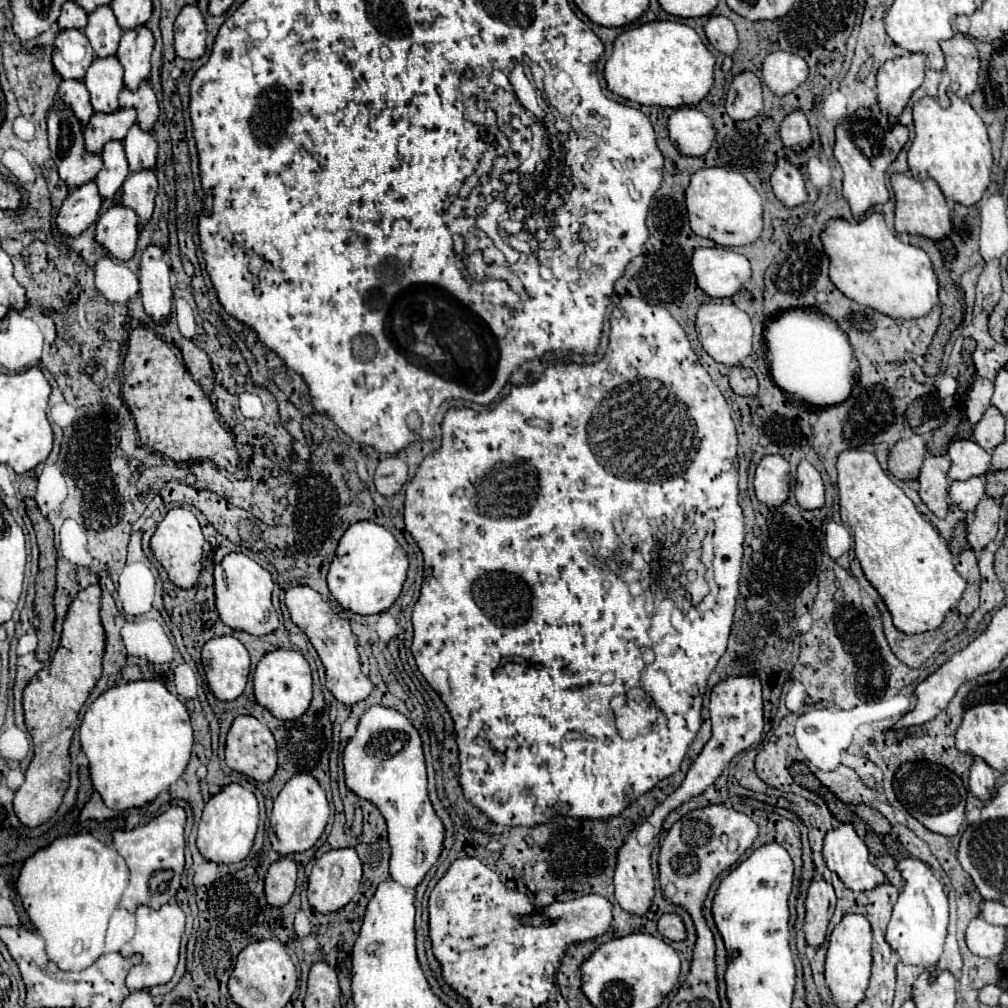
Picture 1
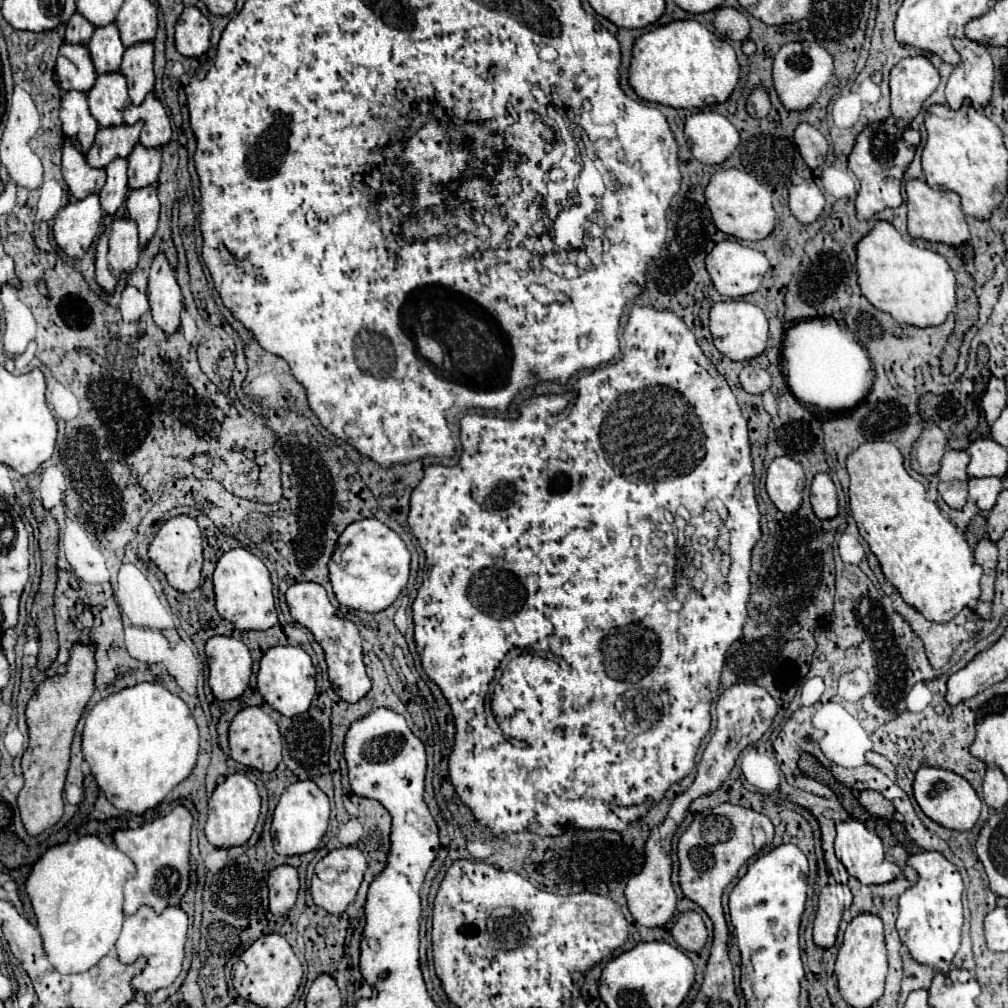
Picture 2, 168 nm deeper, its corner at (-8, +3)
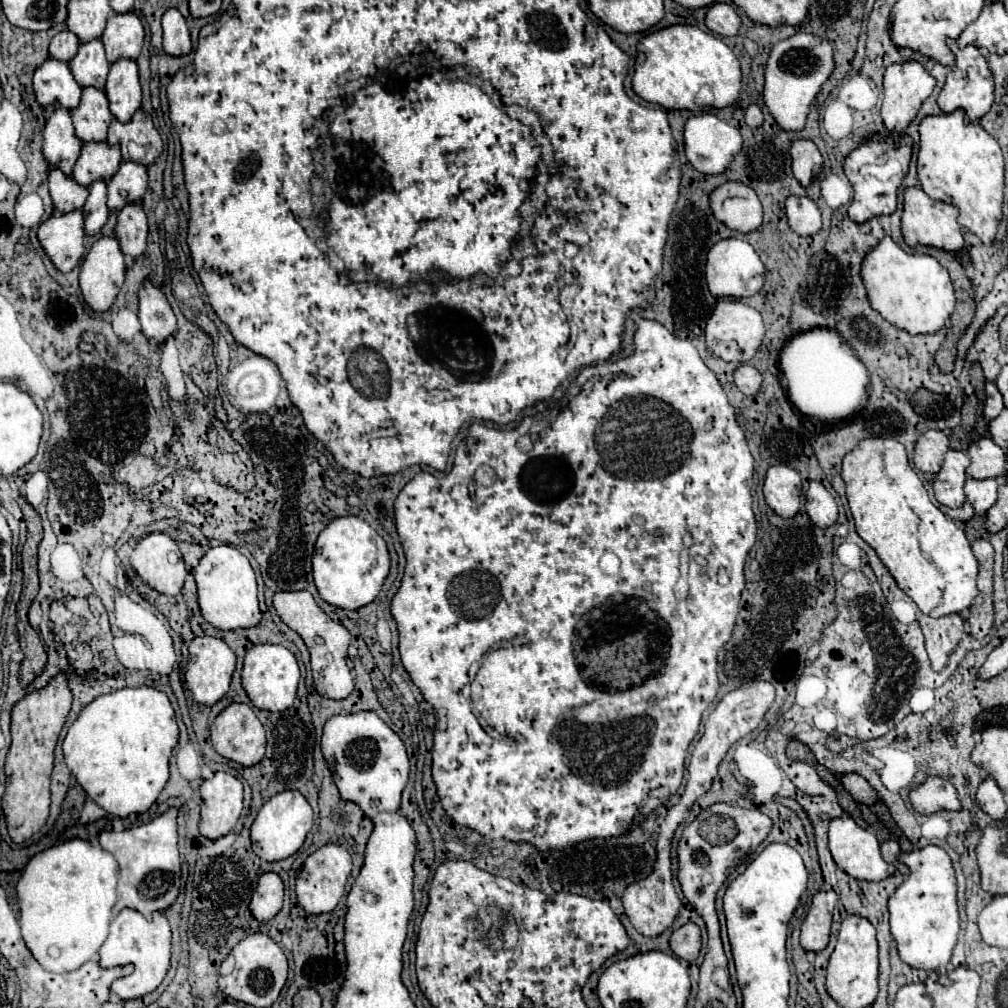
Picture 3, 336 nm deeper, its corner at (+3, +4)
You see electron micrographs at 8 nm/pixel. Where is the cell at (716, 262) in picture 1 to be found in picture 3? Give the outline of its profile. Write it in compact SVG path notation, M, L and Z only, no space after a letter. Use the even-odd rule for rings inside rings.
M736 238L720 240L708 252L706 284L714 296L732 296L732 298L752 296L764 284L764 264L760 262L758 254L754 252L754 248L748 242L736 240Z

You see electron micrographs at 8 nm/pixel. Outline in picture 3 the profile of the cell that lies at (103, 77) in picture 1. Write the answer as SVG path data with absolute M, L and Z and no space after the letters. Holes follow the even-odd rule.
M88 86L82 90L80 104L72 110L74 130L82 142L100 142L108 136L108 124L112 120L110 102L104 90Z

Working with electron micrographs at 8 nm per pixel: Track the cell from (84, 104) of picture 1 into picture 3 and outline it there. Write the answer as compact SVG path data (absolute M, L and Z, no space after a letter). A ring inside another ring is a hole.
M56 108L48 114L42 150L44 150L44 158L52 166L60 166L64 174L72 174L74 164L82 150L82 142L74 132L70 110Z

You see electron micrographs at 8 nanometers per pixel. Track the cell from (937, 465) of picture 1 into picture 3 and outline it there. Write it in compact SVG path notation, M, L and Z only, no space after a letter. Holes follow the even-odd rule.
M960 450L946 452L942 468L934 478L934 496L940 504L950 508L960 508L966 502L962 488L964 488L968 464L970 458L966 452Z

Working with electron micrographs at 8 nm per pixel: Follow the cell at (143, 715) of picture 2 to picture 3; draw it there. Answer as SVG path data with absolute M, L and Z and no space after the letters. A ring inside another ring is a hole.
M122 688L92 700L68 728L64 738L64 758L86 794L106 812L126 818L128 814L146 812L168 782L170 754L178 744L178 722L168 696L156 688Z

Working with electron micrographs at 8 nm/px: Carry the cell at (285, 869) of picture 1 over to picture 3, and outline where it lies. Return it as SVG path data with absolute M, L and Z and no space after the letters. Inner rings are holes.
M266 872L260 876L256 892L250 902L250 912L256 920L270 920L282 910L284 884L276 872Z

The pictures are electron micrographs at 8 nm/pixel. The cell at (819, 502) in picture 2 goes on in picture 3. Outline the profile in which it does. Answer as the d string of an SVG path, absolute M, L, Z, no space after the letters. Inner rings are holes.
M812 480L806 492L806 512L810 520L820 526L832 526L838 520L838 508L832 494L822 486L822 482Z

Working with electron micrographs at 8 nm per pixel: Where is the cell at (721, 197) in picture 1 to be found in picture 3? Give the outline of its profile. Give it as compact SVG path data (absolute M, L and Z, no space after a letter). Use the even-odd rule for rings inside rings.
M728 180L710 192L710 210L718 222L736 232L754 232L762 224L762 204L756 192Z

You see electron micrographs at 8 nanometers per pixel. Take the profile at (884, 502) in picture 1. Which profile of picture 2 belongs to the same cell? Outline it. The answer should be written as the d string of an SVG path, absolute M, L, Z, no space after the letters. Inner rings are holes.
M885 441L863 443L847 457L847 471L851 475L851 511L857 521L859 533L869 543L869 549L877 555L885 577L899 589L901 597L933 623L947 623L963 607L975 603L981 595L979 579L983 571L975 563L973 549L969 547L963 531L959 531L949 521L949 517L941 513L935 501L927 499L927 489L923 487L923 483L907 473L901 451L893 443Z

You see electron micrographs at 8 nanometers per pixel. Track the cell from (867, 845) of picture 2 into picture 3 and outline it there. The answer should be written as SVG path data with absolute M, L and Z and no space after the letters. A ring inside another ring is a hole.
M840 816L830 822L830 836L828 836L828 848L832 852L834 862L840 870L844 870L848 876L856 880L884 880L890 876L890 864L886 864L880 856L880 844L872 832L866 832L860 828L850 816Z

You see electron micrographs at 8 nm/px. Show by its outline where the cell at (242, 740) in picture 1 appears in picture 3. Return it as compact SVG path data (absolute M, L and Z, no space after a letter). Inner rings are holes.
M234 702L222 710L210 728L210 736L216 752L236 764L254 766L264 758L264 726L248 704Z

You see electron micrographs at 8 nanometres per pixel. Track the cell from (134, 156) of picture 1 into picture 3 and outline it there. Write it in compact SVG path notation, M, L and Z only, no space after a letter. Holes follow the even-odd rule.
M120 162L118 172L108 180L108 208L120 210L128 202L138 202L148 186L146 166L140 162Z

